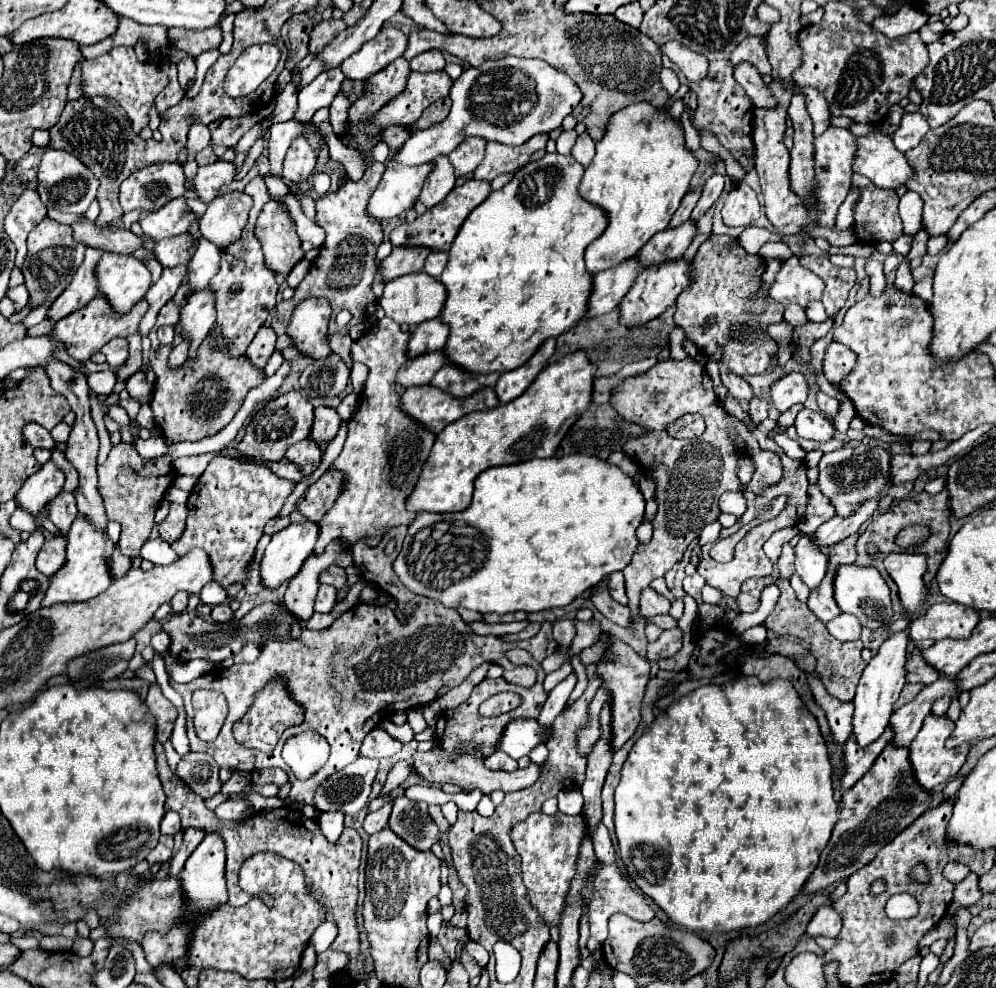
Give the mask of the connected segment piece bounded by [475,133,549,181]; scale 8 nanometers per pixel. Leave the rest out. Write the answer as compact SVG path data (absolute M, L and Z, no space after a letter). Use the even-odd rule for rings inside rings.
M541 133L537 137L531 137L525 145L519 145L519 147L505 147L505 145L493 143L493 141L487 143L485 159L475 169L475 179L493 181L501 173L517 171L521 165L525 165L529 161L529 157L537 149L543 149L547 141L549 141L549 135Z

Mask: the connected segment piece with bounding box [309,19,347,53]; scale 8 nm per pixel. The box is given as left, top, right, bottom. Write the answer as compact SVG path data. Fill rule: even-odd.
M321 19L313 31L311 31L311 39L309 39L309 53L319 53L329 41L333 41L333 37L337 37L337 33L341 33L345 29L345 21L343 19ZM311 45L323 45L323 47L311 47Z

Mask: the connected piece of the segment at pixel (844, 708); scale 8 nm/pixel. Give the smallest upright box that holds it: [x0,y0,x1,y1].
[805,673,853,745]

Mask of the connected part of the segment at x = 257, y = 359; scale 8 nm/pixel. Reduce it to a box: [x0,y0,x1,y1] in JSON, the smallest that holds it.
[247,327,277,369]

